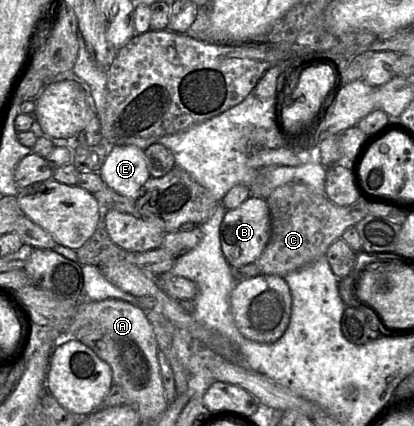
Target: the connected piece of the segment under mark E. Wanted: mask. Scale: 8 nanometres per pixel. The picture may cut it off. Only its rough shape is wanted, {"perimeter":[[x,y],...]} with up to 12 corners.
{"perimeter":[[110,147],[99,174],[136,200],[150,178],[144,149]]}

